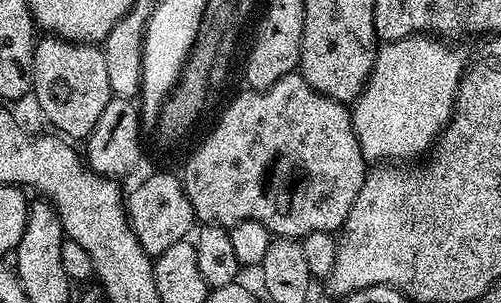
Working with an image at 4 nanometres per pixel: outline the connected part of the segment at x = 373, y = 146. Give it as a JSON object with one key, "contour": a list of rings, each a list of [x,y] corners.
{"contour":[[[415,35],[412,37],[405,37],[399,41],[385,42],[379,48],[376,59],[374,60],[374,69],[370,72],[370,78],[366,80],[366,86],[362,89],[362,94],[358,100],[353,102],[352,116],[354,118],[354,134],[360,143],[362,154],[366,157],[367,162],[370,163],[410,163],[421,155],[429,154],[432,146],[437,142],[438,138],[442,136],[443,129],[450,123],[450,116],[454,113],[454,101],[458,97],[458,85],[462,82],[463,72],[468,64],[467,58],[462,58],[462,53],[458,49],[453,49],[453,44],[447,43],[445,40],[439,39],[434,35]]]}

